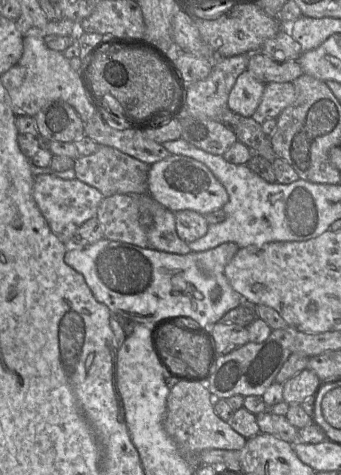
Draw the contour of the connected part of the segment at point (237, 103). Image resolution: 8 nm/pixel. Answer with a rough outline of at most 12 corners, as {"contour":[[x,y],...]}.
{"contour":[[244,71],[227,107],[255,117],[265,85]]}

